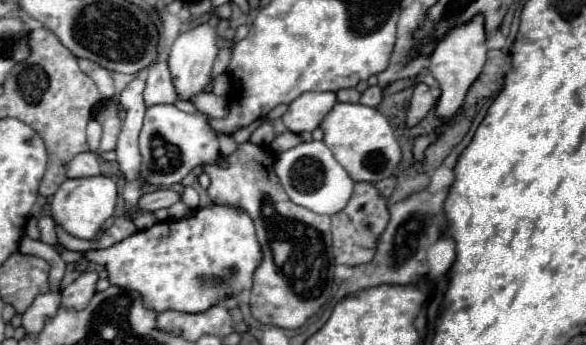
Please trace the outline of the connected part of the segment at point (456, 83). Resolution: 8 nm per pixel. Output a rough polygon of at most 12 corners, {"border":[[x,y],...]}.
{"border":[[483,16],[451,30],[431,54],[449,120],[483,72]]}

